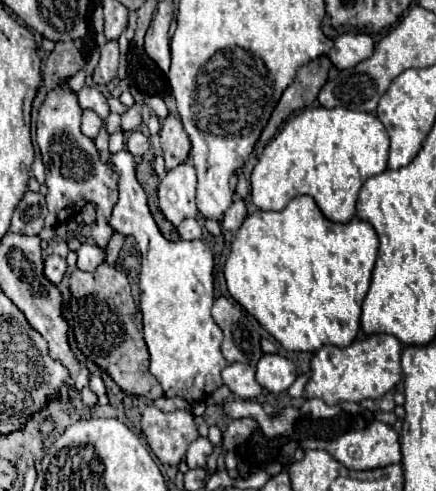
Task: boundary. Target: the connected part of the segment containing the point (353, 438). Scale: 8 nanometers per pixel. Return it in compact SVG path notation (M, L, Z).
M373 420L365 430L351 430L345 432L333 440L304 440L299 442L299 448L327 450L337 462L347 466L349 470L371 470L371 468L383 468L389 464L399 464L401 462L401 444L397 432L379 420Z

